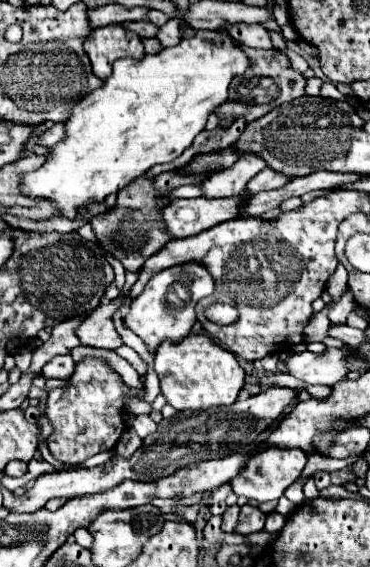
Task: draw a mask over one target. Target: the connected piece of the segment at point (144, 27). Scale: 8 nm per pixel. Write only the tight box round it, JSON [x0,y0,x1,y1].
[123,20,159,38]

